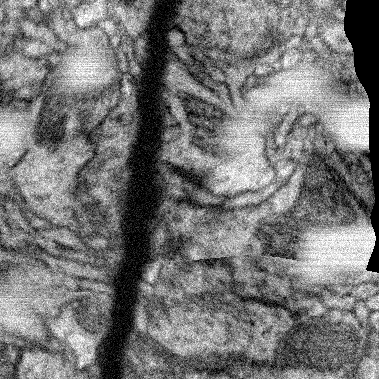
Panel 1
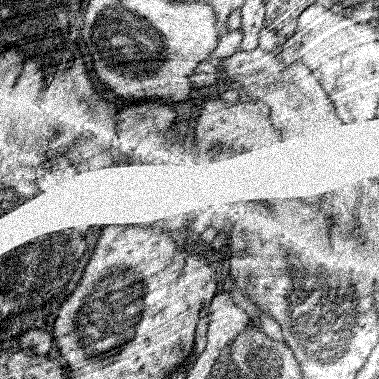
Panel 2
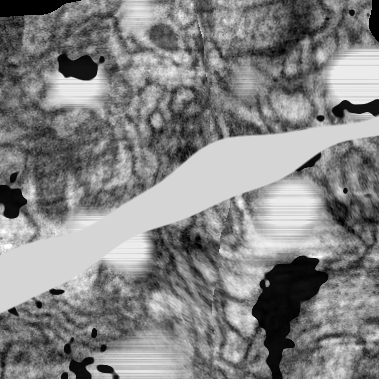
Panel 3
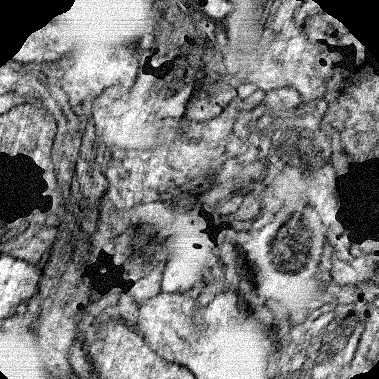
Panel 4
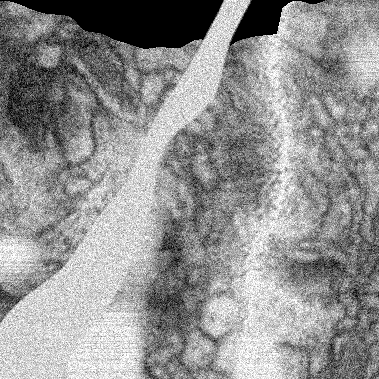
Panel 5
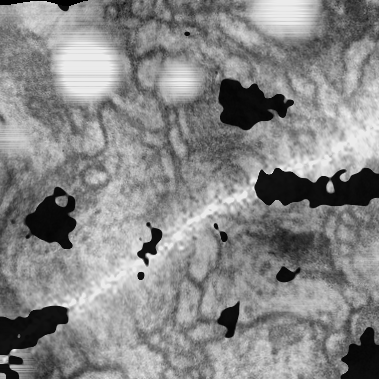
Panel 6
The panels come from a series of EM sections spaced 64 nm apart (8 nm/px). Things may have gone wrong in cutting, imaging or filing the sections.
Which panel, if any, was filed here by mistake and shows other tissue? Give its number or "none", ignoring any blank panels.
2

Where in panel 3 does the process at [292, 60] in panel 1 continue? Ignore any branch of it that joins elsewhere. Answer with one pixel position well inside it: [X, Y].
[326, 54]

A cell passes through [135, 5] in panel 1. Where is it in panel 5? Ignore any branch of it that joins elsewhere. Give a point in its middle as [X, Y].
[156, 53]

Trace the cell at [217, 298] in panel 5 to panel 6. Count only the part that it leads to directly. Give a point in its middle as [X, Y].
[207, 251]

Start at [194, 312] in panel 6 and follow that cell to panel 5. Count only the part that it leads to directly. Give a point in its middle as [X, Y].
[199, 347]

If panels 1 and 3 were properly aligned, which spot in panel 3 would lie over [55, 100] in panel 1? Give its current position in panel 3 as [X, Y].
[46, 179]

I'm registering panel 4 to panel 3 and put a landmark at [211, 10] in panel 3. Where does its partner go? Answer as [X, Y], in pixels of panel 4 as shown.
[352, 84]

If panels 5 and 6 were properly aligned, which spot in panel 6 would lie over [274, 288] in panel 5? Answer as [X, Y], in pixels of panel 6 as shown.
[266, 255]

